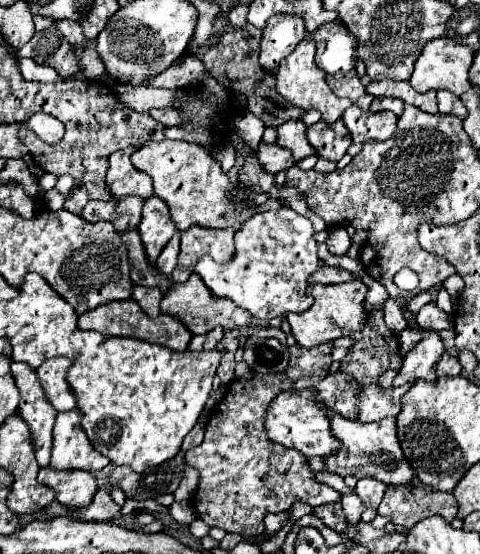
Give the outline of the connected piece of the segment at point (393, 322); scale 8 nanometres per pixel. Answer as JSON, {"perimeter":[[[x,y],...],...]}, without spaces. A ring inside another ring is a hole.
{"perimeter":[[[393,300],[385,302],[385,324],[393,334],[399,334],[407,328],[407,320],[401,316],[401,308]]]}

